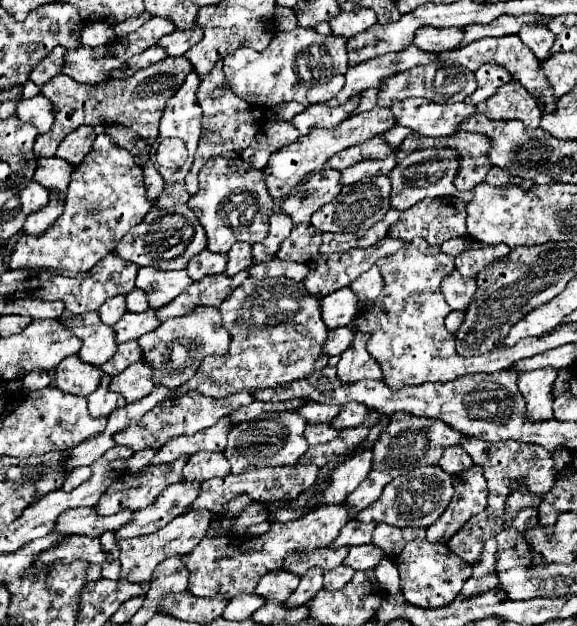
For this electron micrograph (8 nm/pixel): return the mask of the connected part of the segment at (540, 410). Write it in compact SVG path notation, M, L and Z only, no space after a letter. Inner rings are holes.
M533 370L533 372L519 372L519 392L523 394L527 406L525 416L533 418L533 422L553 418L553 382L557 380L559 370Z

